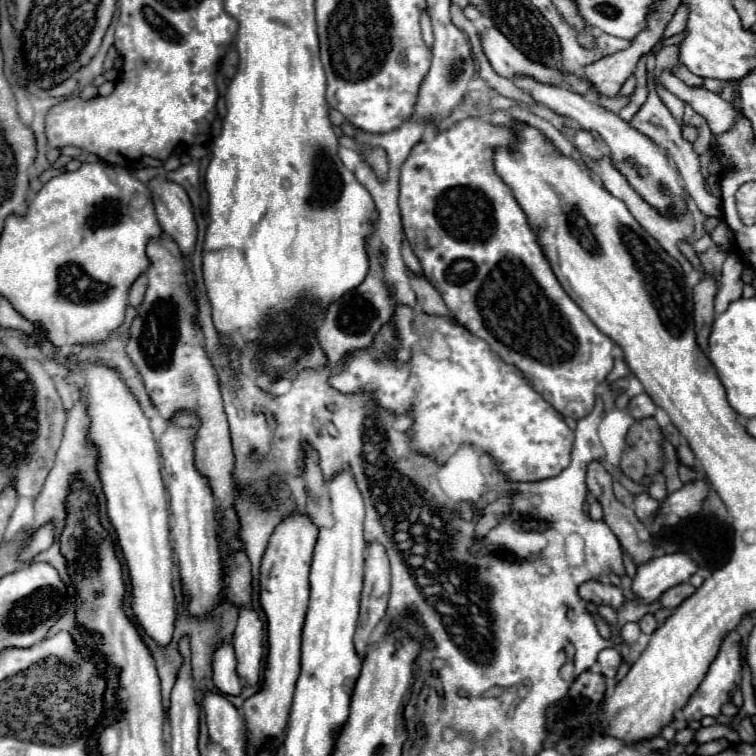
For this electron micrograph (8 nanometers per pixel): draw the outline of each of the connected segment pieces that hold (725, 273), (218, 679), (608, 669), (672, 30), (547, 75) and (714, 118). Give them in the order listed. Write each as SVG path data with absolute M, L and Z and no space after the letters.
M729 254L723 262L723 270L721 270L721 278L719 278L719 292L715 296L715 312L721 314L727 310L729 302L737 300L741 296L741 270L743 264L735 254Z
M225 640L215 652L213 652L213 662L211 662L211 680L213 686L217 688L217 692L225 694L225 696L239 696L243 686L241 680L235 672L237 660L233 654L233 644L231 640Z
M605 648L599 652L599 658L597 658L599 666L601 666L601 674L611 680L615 678L619 666L621 666L621 654L615 650L615 648Z
M681 2L681 6L675 10L671 22L667 24L667 28L665 28L661 40L667 40L669 36L675 36L675 34L683 32L683 30L685 30L685 24L687 24L687 16L689 16L689 4Z
M495 28L485 30L481 34L481 44L483 44L483 52L485 52L489 64L493 66L493 70L505 78L533 76L535 80L541 80L541 82L567 84L573 92L579 92L579 94L595 92L593 86L581 74L565 76L559 70L545 68L543 64L533 64L525 54L517 52L517 48L513 48L513 44Z
M663 70L657 80L663 88L673 92L677 98L681 98L683 102L689 102L709 122L713 136L729 130L733 126L735 108L733 108L733 104L725 102L719 94L709 92L707 88L689 88L671 70Z

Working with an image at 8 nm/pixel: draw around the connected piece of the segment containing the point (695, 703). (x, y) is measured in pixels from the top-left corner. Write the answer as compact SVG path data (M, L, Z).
M729 632L729 634L723 638L723 642L721 642L719 654L717 654L715 660L711 662L707 676L705 676L703 682L699 684L697 692L691 694L689 702L685 704L685 708L683 708L685 720L701 720L701 718L705 718L705 716L717 718L717 716L721 714L721 706L723 706L725 702L733 702L735 706L741 706L743 700L741 700L739 684L741 684L741 648L739 648L739 634L737 634L737 632Z

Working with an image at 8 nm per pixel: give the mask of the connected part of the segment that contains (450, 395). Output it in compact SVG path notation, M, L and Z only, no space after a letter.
M397 306L393 316L396 333L389 332L386 341L386 333L378 331L372 346L347 354L341 360L341 372L331 374L329 384L343 394L371 394L373 402L393 416L409 412L413 416L411 442L421 454L429 456L439 452L435 456L437 464L445 464L459 446L471 444L477 446L483 454L489 454L495 460L499 472L509 482L543 480L547 476L557 476L563 468L569 466L573 432L559 416L559 412L549 402L545 402L539 392L533 390L519 368L499 360L499 356L485 340L471 334L455 318L441 320L439 316L421 314L419 321L414 321L414 315L412 308Z

